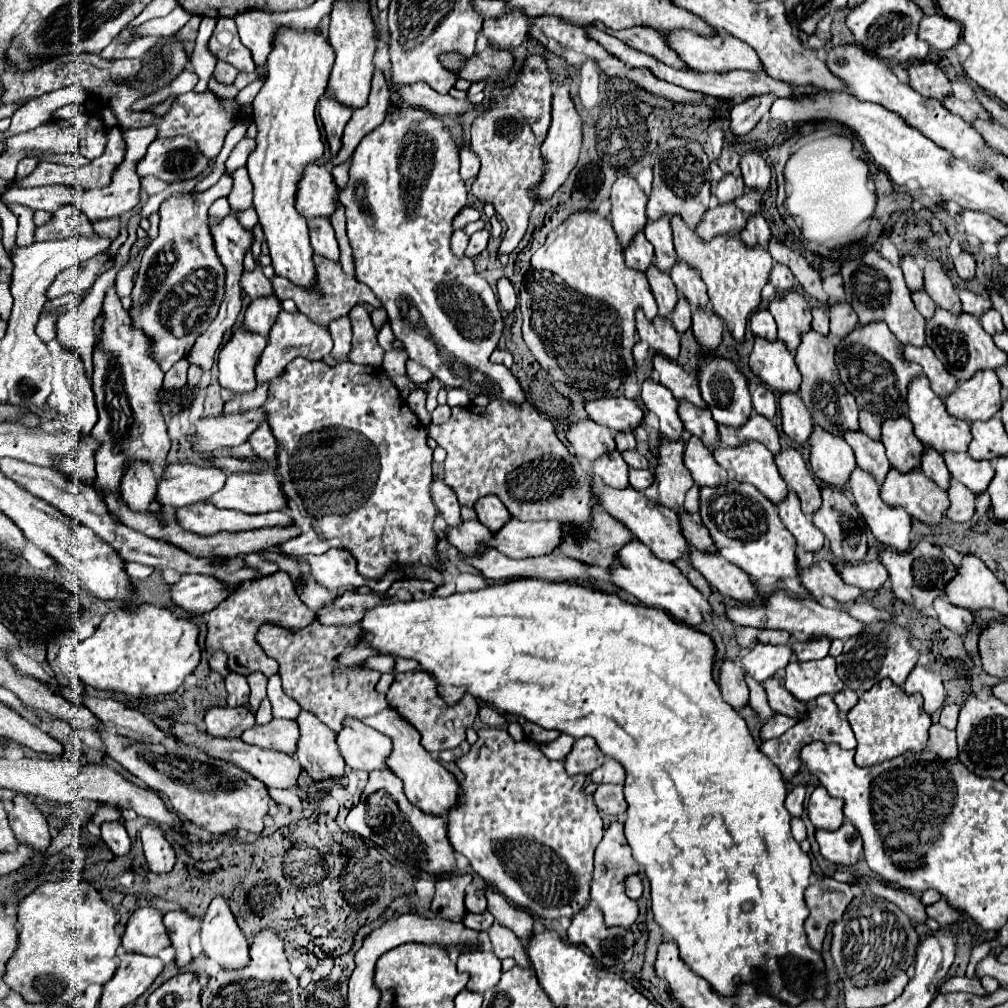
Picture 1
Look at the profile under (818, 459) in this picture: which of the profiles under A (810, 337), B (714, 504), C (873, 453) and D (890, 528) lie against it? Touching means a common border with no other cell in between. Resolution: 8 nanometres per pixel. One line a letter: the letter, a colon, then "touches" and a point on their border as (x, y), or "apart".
A: touches (827, 429)
B: apart
C: touches (851, 448)
D: touches (849, 477)

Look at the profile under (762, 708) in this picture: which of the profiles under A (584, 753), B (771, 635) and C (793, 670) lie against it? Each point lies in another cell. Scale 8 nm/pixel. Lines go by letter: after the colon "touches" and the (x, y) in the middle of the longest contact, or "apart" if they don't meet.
A: apart
B: apart
C: apart

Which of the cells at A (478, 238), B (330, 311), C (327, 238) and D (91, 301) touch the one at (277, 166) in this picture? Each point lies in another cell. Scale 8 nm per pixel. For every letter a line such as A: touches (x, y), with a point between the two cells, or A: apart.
A: apart
B: touches (298, 284)
C: touches (309, 237)
D: apart

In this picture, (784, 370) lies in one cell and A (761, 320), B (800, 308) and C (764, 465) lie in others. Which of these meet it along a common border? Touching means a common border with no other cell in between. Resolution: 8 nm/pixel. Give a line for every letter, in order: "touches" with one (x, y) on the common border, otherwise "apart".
A: touches (765, 337)
B: touches (785, 344)
C: apart

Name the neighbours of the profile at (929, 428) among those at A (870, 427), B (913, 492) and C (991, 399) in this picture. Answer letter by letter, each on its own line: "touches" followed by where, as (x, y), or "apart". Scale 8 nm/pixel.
A: apart
B: apart
C: touches (953, 415)

